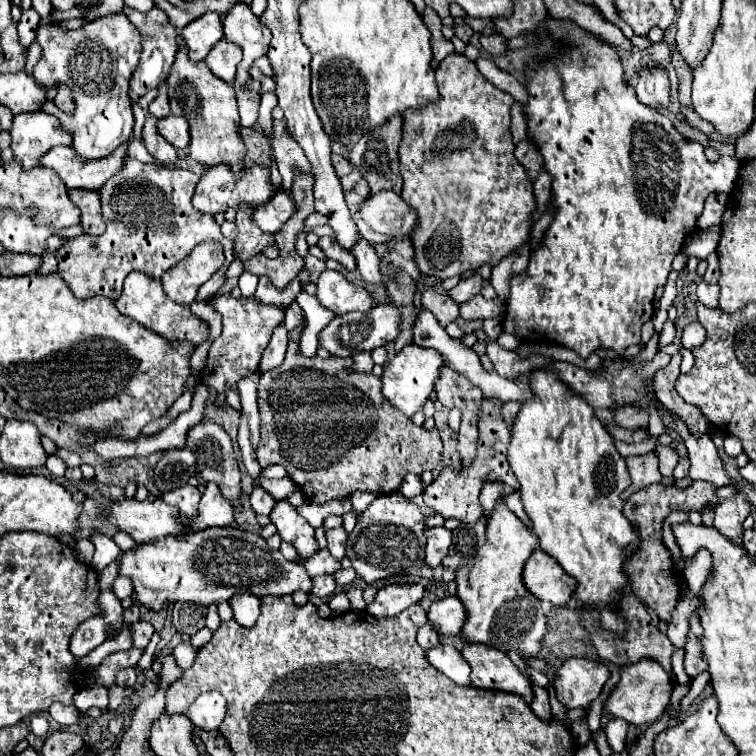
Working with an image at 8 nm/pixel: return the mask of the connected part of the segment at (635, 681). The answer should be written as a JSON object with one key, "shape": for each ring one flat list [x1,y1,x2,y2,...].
{"shape":[[640,660,638,664,630,664,620,670,620,680,604,702,604,714,608,714,610,718,622,718,630,724,654,722,662,716,666,704,670,702,670,694,670,674,666,674,662,666,654,660]]}

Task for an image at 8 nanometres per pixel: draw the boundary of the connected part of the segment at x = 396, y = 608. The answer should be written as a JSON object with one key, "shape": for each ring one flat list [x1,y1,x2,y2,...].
{"shape":[[388,584,382,586,374,598,366,606,366,612,374,618,388,618,396,616,406,610,410,604,416,604,424,594,422,584]]}

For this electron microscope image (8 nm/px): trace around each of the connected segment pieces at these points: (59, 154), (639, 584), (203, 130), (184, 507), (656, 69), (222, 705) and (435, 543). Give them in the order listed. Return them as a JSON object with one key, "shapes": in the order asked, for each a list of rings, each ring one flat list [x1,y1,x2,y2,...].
{"shapes":[[[122,144,104,160,84,160,70,146,56,146,40,158,40,166,52,168,66,188,100,190,100,186,104,186,106,180,122,168,124,158,128,156,126,148,128,144]],[[696,480,692,482,688,488,678,488,678,486,664,486,664,484,652,484,648,488,642,488,640,492,634,492,626,502,624,502,624,516,628,520,632,520,634,528,640,532,642,538,642,546,640,552,634,554,628,562,626,562,626,574,630,576,630,586,634,590,634,594,658,616,660,622,670,624,670,616,672,616,672,608,676,608,680,596,682,596,682,574,674,568,674,560,672,554,668,550,668,546,662,540,662,522,664,518,674,512,674,510,682,510,682,512,704,512,704,508,714,510,720,504,720,498,716,494,716,488,712,488,712,484,704,482,704,480]],[[180,48,168,76,168,98,172,114,186,116,190,126,190,144,188,154,200,164,230,166,232,174,238,174,246,168,244,156,246,146,240,134,240,116,234,96,234,88,224,80,214,76,204,62,190,62,186,48]],[[182,484,180,488,162,494,162,500,166,504,172,504,172,506,180,508,180,514,190,518,190,516,196,514,196,506,198,506,198,500,200,500,200,492,198,492,196,486]],[[641,65,638,69,642,69,642,74,630,82,630,86,636,90,636,96,642,104,646,106,662,106,662,108,668,108,670,106,670,100,668,100,668,92,670,92,670,84,668,84,668,76,666,76,666,70,662,70,660,66,644,66]],[[204,692,198,696,192,706,186,710,186,716,192,720,194,726,204,730,218,730,226,716,226,700,220,692]],[[440,526,440,528,426,528,424,534,426,534,426,540,428,540,428,544,426,544,426,560,424,562,430,568,436,568,436,566,442,564,442,558,448,552,452,532]]]}

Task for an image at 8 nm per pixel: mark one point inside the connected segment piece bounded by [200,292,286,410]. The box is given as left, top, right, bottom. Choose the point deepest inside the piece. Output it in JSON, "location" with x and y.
{"location":[247,325]}

